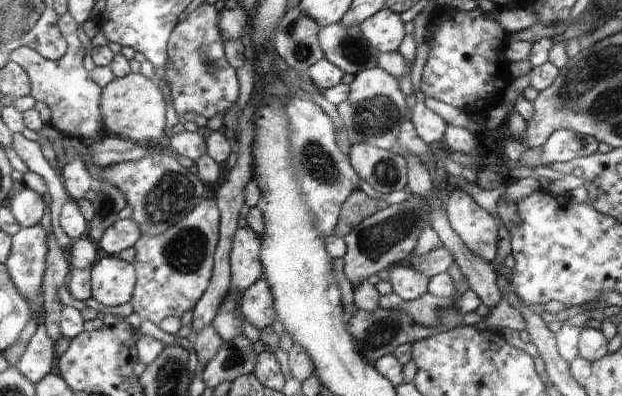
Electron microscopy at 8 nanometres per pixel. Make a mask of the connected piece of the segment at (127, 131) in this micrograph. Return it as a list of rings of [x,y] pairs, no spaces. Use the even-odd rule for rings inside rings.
[[[140,72],[114,78],[102,88],[101,118],[104,128],[114,136],[138,143],[161,138],[165,128],[165,98],[161,91]]]

